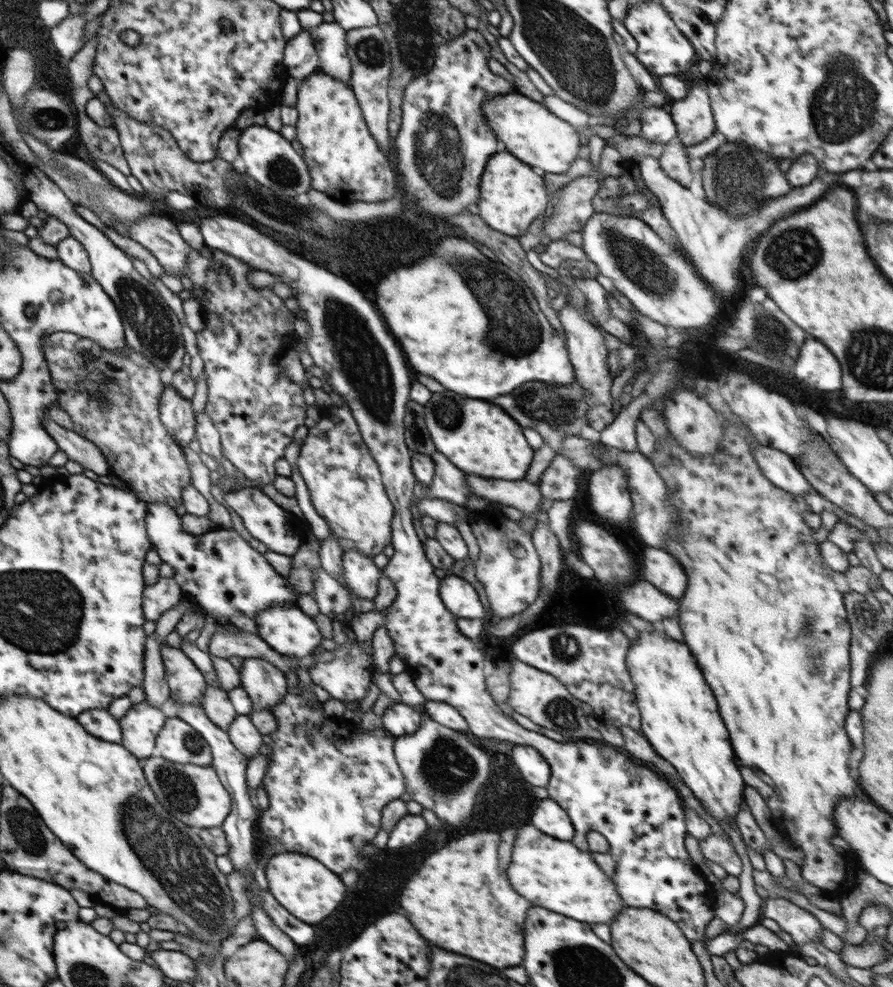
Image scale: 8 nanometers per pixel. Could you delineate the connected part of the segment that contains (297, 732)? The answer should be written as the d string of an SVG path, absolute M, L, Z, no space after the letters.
M297 685L288 687L284 699L270 709L274 722L278 723L278 729L270 734L273 744L268 747L272 754L267 757L272 761L262 782L270 806L259 812L257 824L264 835L280 841L288 852L312 856L336 874L346 871L361 874L370 859L362 857L360 850L378 834L384 806L406 796L404 775L394 755L396 738L382 728L361 731L360 724L354 724L348 717L327 716L323 704L319 705L321 711L310 706Z

